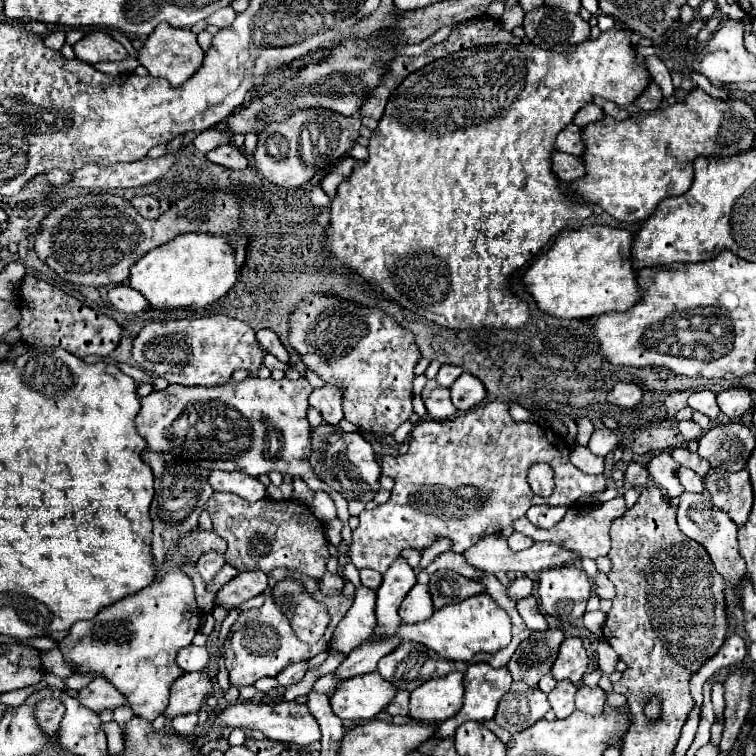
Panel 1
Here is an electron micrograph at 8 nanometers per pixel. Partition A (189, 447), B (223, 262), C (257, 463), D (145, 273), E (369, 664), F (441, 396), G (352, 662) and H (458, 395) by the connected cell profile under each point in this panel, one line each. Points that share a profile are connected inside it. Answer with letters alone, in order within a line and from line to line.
A C
B D
E G
F
H

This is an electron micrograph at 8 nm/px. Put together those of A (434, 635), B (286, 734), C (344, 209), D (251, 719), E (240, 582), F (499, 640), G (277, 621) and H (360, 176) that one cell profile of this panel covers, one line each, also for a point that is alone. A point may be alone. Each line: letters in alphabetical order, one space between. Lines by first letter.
A F
B D
C H
E
G

